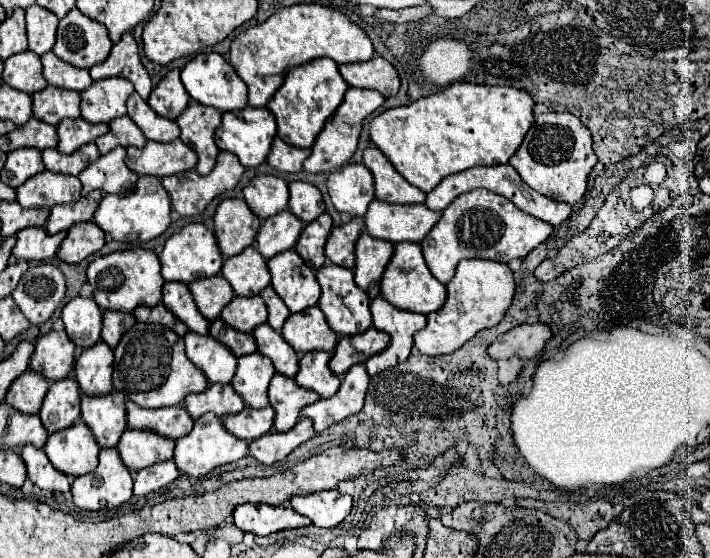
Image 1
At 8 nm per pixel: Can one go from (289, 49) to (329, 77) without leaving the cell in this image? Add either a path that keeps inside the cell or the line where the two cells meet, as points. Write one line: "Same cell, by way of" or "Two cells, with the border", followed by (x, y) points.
Two cells, with the border (266, 107), (267, 102), (283, 85), (285, 76), (293, 68), (298, 68), (321, 58), (330, 58), (338, 65)

